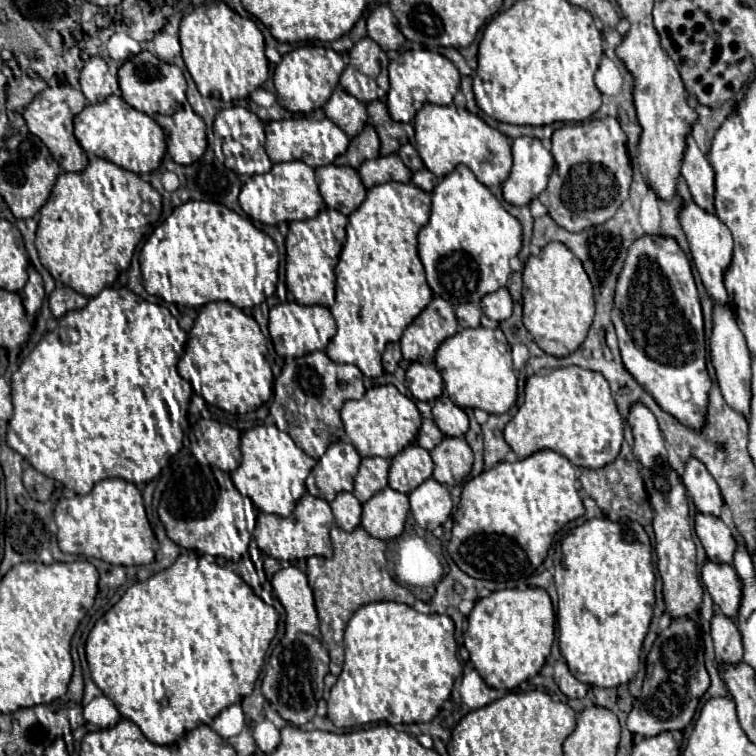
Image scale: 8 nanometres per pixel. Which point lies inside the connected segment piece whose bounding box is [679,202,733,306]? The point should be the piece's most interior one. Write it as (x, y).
(710, 242)

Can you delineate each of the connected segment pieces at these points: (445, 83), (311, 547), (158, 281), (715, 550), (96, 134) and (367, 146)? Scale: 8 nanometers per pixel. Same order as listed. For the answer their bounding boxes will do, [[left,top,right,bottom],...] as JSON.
[[387,50,459,122],[253,494,333,562],[139,200,279,310],[695,514,737,564],[75,96,167,174],[347,124,379,170]]

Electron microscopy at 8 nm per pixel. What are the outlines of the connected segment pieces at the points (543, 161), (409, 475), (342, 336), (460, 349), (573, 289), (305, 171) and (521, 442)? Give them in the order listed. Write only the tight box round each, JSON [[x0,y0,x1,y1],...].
[[503,138,555,206],[389,444,435,494],[325,182,433,378],[435,328,517,414],[523,242,595,356],[239,160,325,226],[503,366,623,470]]

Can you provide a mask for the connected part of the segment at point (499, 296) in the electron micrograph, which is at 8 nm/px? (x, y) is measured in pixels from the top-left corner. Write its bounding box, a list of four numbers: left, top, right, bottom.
[481,288,513,322]

